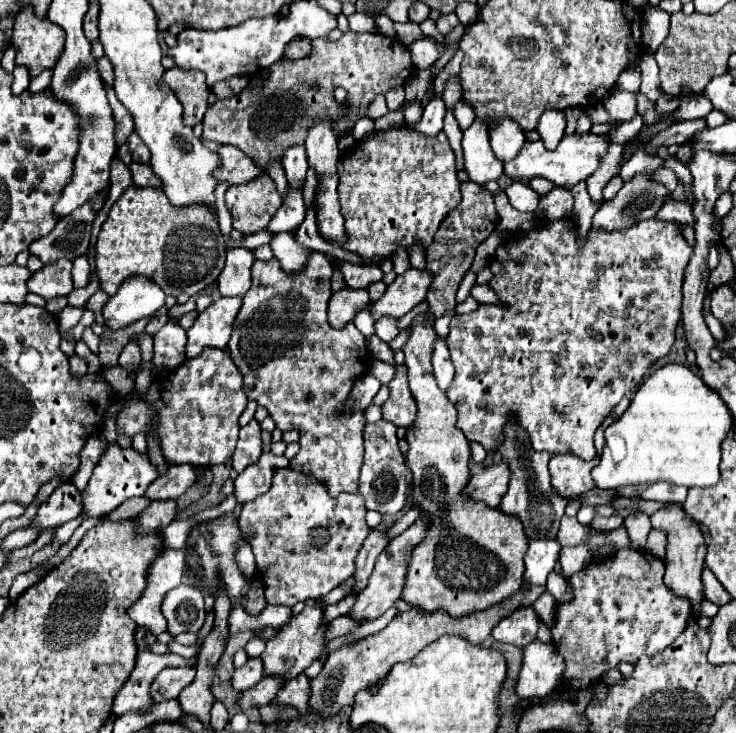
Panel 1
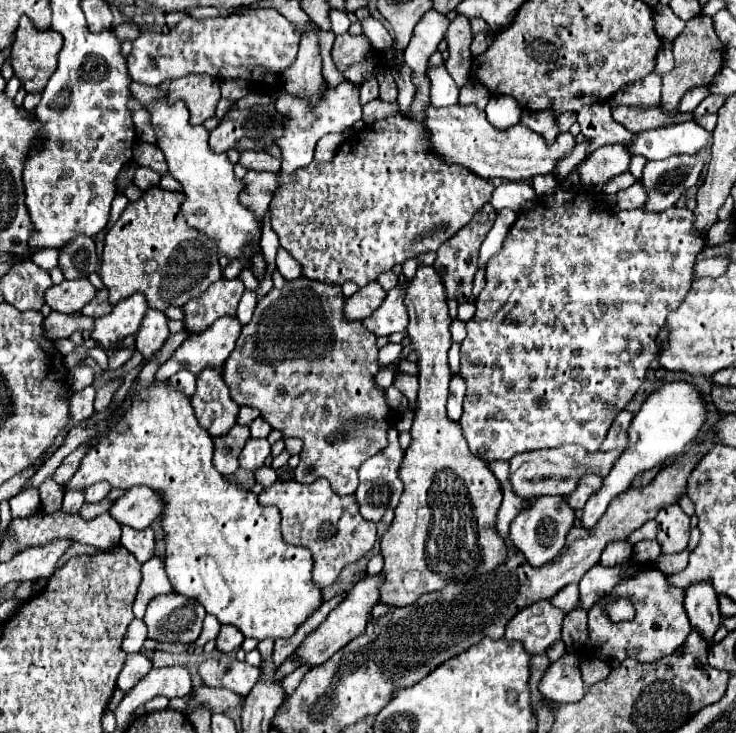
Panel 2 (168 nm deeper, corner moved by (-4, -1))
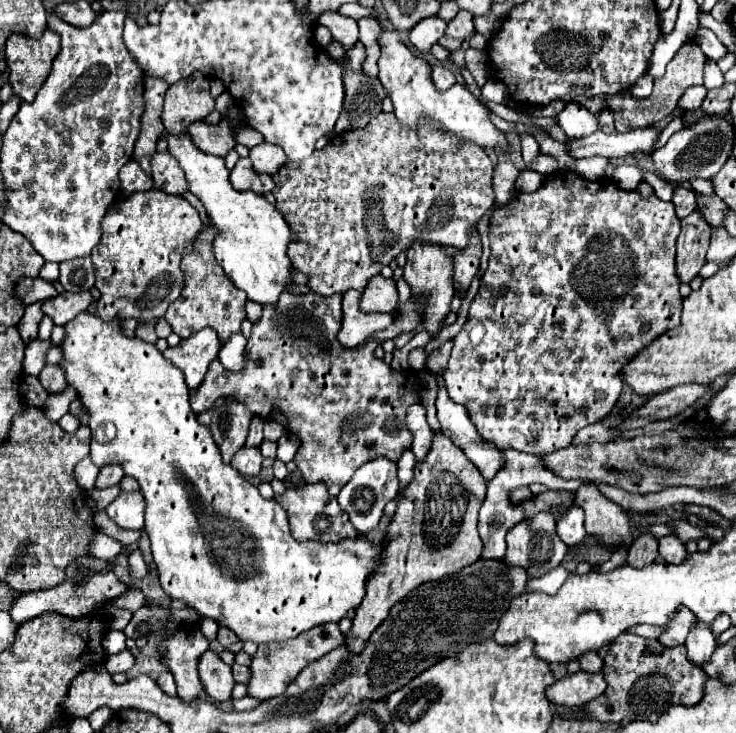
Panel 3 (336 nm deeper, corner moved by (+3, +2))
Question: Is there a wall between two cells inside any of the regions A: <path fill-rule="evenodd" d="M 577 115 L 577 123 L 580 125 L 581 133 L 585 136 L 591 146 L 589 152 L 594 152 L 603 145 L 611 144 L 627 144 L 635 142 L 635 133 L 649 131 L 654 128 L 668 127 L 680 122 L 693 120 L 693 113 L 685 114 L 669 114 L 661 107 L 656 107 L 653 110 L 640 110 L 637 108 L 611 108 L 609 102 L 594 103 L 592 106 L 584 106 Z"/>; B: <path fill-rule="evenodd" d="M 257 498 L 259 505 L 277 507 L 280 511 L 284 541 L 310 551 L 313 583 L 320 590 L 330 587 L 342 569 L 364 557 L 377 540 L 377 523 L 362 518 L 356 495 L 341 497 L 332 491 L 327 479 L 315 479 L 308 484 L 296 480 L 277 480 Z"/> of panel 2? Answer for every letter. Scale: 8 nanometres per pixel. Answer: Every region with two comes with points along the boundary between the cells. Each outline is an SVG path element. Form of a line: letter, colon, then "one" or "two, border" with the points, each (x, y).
A: two, border (612, 109), (610, 111), (611, 116), (619, 124), (622, 124), (634, 133)
B: one

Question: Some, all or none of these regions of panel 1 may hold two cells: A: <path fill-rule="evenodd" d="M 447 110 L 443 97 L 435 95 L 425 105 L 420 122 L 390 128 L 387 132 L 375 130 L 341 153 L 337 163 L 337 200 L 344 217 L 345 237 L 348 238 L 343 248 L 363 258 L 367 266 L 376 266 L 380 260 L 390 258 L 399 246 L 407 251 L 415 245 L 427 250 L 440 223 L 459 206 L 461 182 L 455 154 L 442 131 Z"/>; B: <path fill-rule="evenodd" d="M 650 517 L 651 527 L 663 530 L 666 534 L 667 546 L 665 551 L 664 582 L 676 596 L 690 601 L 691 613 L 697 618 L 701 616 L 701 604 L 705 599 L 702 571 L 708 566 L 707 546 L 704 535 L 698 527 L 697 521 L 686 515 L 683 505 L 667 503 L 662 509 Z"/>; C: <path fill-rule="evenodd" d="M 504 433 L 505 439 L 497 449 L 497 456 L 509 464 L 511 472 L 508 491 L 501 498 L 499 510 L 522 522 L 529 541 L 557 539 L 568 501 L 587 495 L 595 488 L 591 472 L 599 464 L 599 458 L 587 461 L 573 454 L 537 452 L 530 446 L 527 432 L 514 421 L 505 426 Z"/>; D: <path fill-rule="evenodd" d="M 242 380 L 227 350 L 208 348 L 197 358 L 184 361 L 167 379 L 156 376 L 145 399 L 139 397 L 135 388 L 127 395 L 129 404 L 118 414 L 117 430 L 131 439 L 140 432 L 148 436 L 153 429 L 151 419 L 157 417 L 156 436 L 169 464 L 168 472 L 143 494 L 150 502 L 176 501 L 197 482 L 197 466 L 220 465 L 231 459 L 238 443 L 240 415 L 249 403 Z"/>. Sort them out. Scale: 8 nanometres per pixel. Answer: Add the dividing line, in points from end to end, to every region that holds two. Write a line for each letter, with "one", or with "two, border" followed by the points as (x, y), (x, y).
A: two, border (410, 127), (425, 136), (434, 136), (441, 131)
B: one
C: two, border (551, 455), (548, 460), (551, 486), (567, 501)
D: two, border (169, 465), (191, 463), (196, 466)

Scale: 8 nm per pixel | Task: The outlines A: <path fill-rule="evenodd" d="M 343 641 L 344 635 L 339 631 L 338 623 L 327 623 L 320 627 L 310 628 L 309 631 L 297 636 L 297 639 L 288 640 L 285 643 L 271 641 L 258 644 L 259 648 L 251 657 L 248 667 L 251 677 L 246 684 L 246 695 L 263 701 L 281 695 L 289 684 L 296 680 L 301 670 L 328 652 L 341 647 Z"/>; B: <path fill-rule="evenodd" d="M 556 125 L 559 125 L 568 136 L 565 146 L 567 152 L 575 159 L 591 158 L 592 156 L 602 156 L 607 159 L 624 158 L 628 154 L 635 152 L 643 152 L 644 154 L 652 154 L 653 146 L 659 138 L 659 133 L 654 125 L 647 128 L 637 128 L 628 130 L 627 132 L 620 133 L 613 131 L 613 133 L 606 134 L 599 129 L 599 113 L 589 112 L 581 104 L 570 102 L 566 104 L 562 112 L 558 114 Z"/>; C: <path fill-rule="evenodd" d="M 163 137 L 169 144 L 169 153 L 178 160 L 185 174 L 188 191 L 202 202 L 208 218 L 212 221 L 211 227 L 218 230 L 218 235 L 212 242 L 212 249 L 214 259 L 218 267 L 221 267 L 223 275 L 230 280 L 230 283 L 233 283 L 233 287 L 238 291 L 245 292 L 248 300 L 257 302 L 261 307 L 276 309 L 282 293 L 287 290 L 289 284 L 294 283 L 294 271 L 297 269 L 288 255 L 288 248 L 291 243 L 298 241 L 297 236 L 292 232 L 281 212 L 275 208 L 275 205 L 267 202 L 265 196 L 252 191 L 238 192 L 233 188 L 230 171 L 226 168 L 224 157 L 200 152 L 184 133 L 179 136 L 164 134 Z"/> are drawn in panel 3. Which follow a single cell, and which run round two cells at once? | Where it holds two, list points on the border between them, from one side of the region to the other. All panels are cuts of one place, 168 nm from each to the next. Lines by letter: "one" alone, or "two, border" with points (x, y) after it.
A: one
B: two, border (599, 130), (583, 135), (568, 139)
C: one

